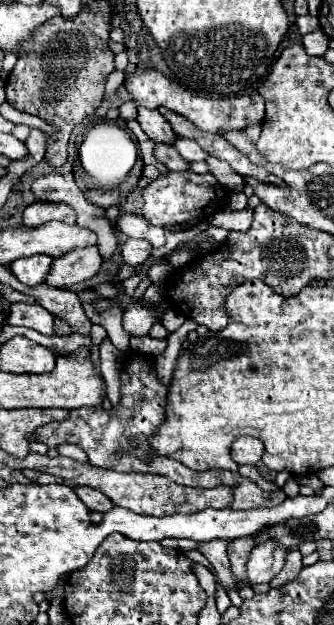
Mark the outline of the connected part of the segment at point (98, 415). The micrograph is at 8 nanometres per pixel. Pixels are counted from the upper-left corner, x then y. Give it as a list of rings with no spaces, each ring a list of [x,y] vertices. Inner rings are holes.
[[[128,351],[124,355],[122,367],[120,367],[120,379],[122,379],[122,399],[118,407],[112,407],[110,411],[104,411],[102,407],[82,407],[72,409],[70,417],[66,421],[54,421],[36,435],[32,435],[34,441],[44,441],[50,447],[58,447],[62,443],[74,443],[82,447],[96,467],[116,469],[116,471],[138,471],[138,473],[154,473],[164,475],[172,479],[174,483],[188,485],[188,487],[218,487],[228,485],[232,489],[232,503],[230,509],[256,509],[256,507],[276,507],[286,499],[284,491],[262,491],[252,479],[242,477],[240,473],[224,471],[224,469],[210,469],[210,471],[194,471],[188,469],[184,463],[158,455],[150,447],[150,437],[166,423],[166,393],[168,387],[164,387],[156,379],[154,365],[148,357]],[[118,465],[130,465],[130,467],[118,467]]]

